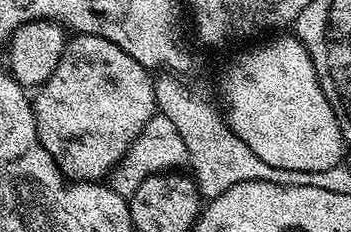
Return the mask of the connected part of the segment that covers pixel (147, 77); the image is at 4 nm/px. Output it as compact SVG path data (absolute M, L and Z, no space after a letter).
M74 35L67 40L66 49L62 52L56 71L38 86L32 97L36 131L44 151L54 157L54 165L62 176L71 182L101 182L109 178L122 163L132 143L144 131L144 127L154 118L154 77L151 70L146 69L128 51L116 47L106 37L96 35Z

